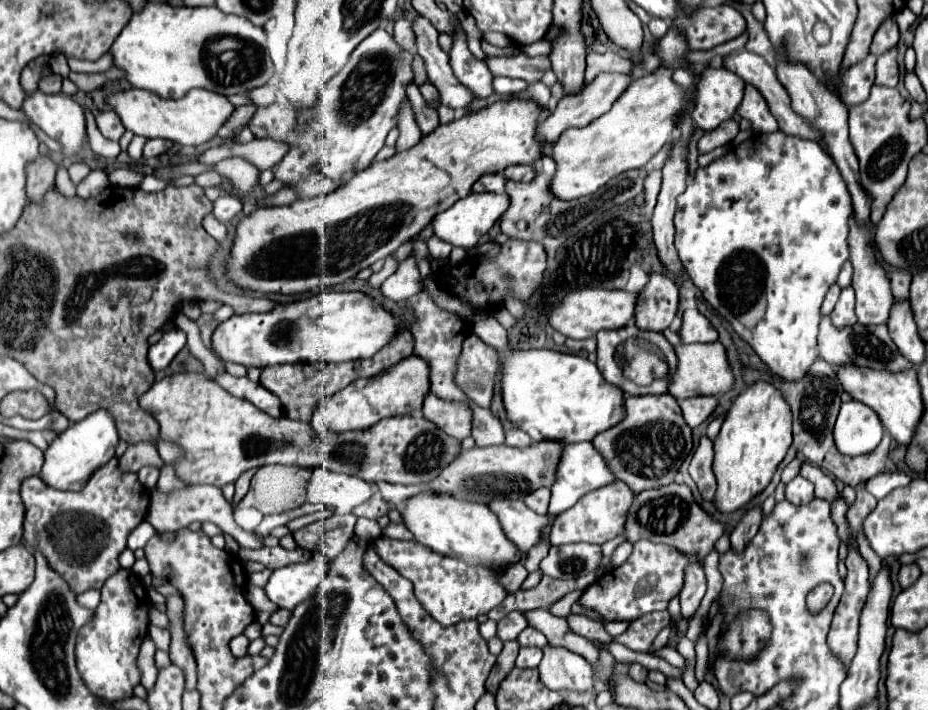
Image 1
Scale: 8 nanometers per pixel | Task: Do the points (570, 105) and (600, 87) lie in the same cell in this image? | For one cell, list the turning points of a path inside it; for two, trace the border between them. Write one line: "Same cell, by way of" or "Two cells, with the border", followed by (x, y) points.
Same cell, by way of (587, 104)

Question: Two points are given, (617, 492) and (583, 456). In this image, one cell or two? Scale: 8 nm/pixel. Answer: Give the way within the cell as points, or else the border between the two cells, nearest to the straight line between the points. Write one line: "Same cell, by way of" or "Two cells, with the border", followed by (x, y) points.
Two cells, with the border (554, 517), (574, 506), (579, 501), (579, 498), (586, 496), (589, 492), (594, 492), (596, 489), (613, 484), (618, 479)

